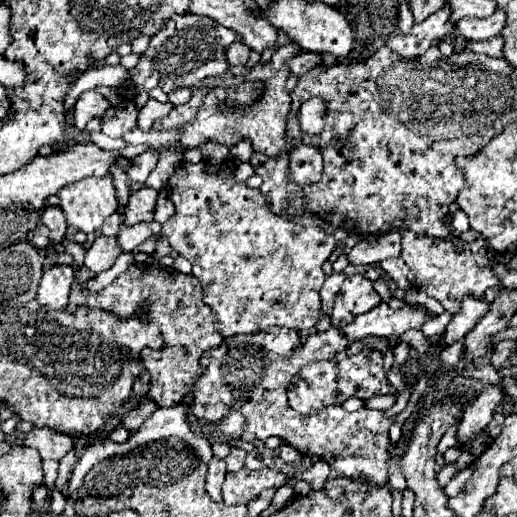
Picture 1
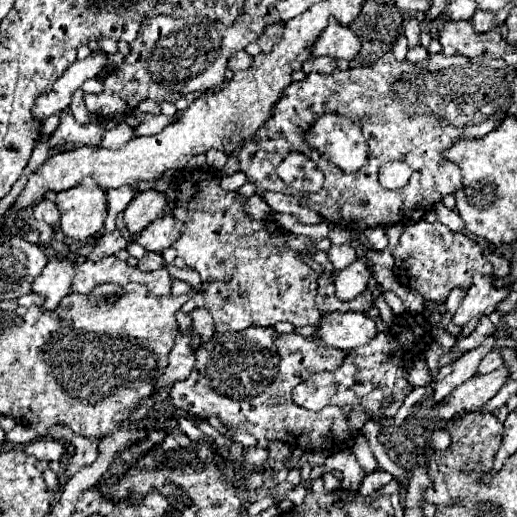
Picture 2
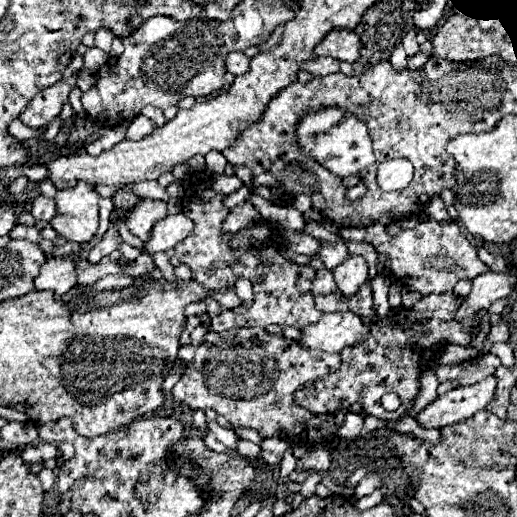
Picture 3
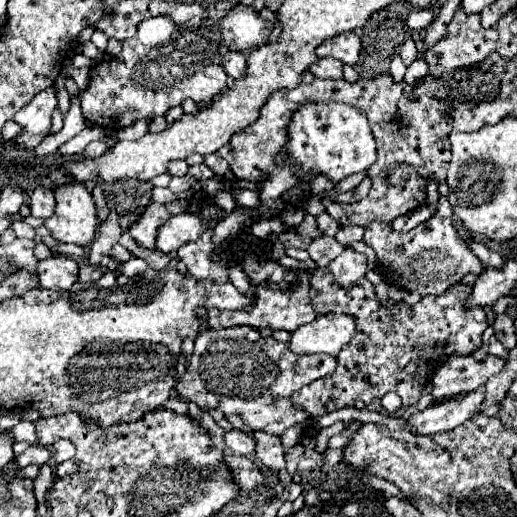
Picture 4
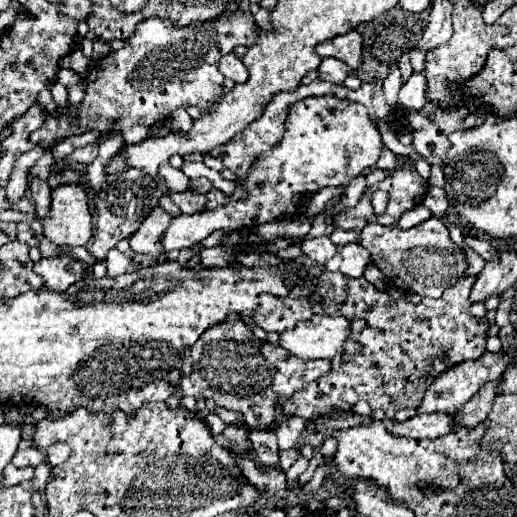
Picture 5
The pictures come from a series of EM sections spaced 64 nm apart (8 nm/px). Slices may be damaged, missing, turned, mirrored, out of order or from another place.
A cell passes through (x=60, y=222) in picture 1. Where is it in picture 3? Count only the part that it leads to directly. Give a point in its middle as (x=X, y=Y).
(x=43, y=208)

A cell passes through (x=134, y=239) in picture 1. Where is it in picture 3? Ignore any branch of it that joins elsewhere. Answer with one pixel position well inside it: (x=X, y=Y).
(x=175, y=229)

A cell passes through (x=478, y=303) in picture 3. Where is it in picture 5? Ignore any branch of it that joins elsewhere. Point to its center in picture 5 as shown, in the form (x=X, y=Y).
(x=508, y=270)

